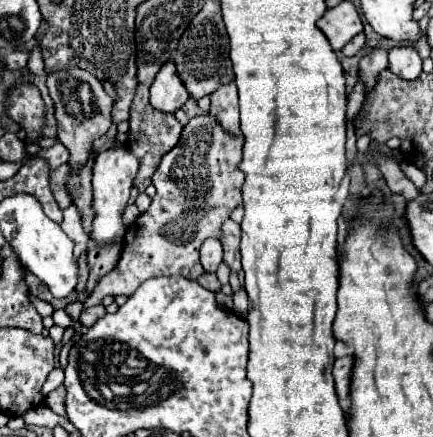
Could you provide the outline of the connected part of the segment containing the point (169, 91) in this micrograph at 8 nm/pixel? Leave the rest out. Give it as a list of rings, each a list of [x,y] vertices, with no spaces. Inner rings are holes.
[[[168,61],[164,69],[156,75],[152,87],[150,87],[150,105],[164,113],[174,113],[180,109],[188,99],[188,91],[184,89],[184,83],[180,81],[180,75],[176,73],[174,61]]]

